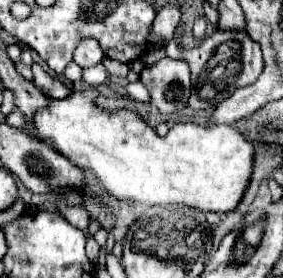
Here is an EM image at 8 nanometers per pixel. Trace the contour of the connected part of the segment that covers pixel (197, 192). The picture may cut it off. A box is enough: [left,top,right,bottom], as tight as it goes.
[35,92,255,212]

